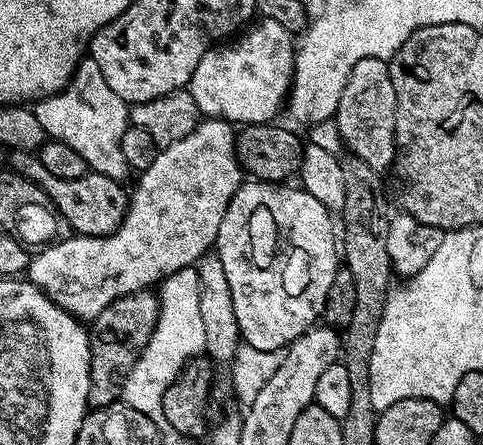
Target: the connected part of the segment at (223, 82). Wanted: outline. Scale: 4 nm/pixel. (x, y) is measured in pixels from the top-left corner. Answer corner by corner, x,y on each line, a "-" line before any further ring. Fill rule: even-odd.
264,18
258,22
244,32
249,34
241,33
232,40
237,42
217,44
198,60
198,68
194,68
194,76
190,76
186,89
208,118
222,118
233,124
256,124
263,114
275,119
285,105
292,88
298,46
293,31
278,24
278,20

